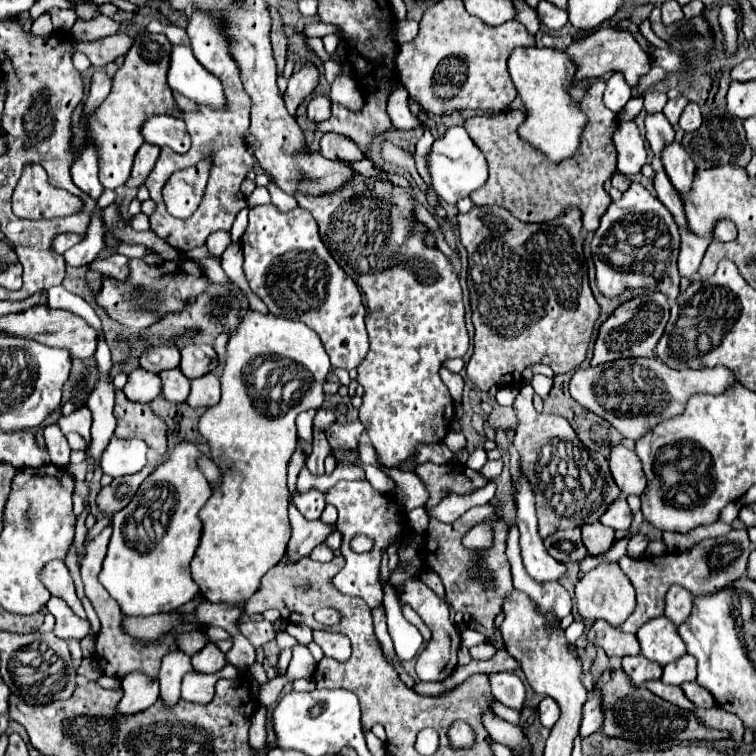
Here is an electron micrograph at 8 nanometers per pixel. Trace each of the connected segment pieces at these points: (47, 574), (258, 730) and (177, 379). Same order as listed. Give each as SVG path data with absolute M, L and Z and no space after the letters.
M55 559L51 563L47 563L47 567L43 567L43 571L39 573L39 579L41 583L45 583L45 587L49 589L51 595L63 599L77 617L85 617L85 609L75 593L75 585L73 585L73 579L69 575L69 569L65 567L63 561Z
M259 709L251 721L251 729L249 729L249 737L251 737L251 747L255 751L263 749L265 739L267 739L267 709Z
M169 369L159 373L163 379L163 397L173 401L173 403L185 403L189 393L191 393L191 381L179 371L179 369Z

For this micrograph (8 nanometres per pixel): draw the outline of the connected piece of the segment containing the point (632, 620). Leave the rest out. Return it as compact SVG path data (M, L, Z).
M733 529L731 533L717 537L717 539L705 539L697 545L693 545L689 551L683 553L665 553L659 557L621 557L619 567L623 573L631 579L635 593L637 593L637 607L633 615L621 625L625 633L637 633L637 629L647 623L649 619L661 617L665 607L665 593L671 585L683 585L693 595L707 595L713 591L719 591L727 585L731 585L735 579L745 575L747 557L751 553L751 541L745 529Z

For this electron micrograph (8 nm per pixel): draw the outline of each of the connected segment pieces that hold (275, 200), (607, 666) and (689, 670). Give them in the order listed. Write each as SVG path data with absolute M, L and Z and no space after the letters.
M269 183L267 185L267 191L271 195L271 203L275 207L279 207L281 211L291 211L297 207L297 201L293 199L293 195L287 195L285 191L281 191L279 187L275 187L275 183Z
M595 647L595 649L597 649L597 657L595 657L595 661L593 661L591 671L593 671L593 679L599 681L605 671L613 671L613 665L609 663L609 657L605 655L603 649L599 649L599 647Z
M683 655L677 661L665 665L661 681L665 685L681 685L685 681L695 681L695 675L697 675L695 667L697 667L695 659L691 655Z

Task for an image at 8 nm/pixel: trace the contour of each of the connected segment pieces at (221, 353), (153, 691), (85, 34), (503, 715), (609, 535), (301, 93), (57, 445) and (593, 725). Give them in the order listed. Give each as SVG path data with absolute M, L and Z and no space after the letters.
M222 333L214 341L214 349L217 353L218 361L221 365L223 365L225 362L226 345L228 343L229 337L230 336L227 335L226 333Z
M131 671L131 675L125 675L125 679L121 681L121 689L125 691L121 703L117 705L117 711L121 713L143 711L159 699L157 679L151 679L141 671Z
M95 17L89 21L79 19L75 23L75 27L71 29L71 37L79 39L79 41L93 41L93 39L117 33L117 29L119 29L119 25L113 23L111 19L105 19L105 17Z
M494 699L492 703L492 708L493 711L496 715L498 715L501 719L509 722L509 723L514 723L516 725L520 724L520 713L506 707L496 699Z
M599 521L591 523L591 525L583 525L581 533L583 533L583 545L587 547L589 555L601 555L601 553L609 551L613 545L615 531L611 527L601 525Z
M305 65L299 73L295 73L289 81L287 81L287 91L283 95L285 99L285 107L291 115L295 115L299 103L313 93L313 89L317 87L319 81L319 71L313 65Z
M49 425L43 429L43 437L45 437L45 443L47 443L47 451L51 455L51 463L59 465L59 467L65 467L69 465L69 445L67 445L67 439L65 435L61 433L59 425Z
M595 693L587 699L587 703L583 707L583 721L581 721L579 735L587 737L587 735L599 731L601 727L603 727L603 703L601 703L601 697Z

